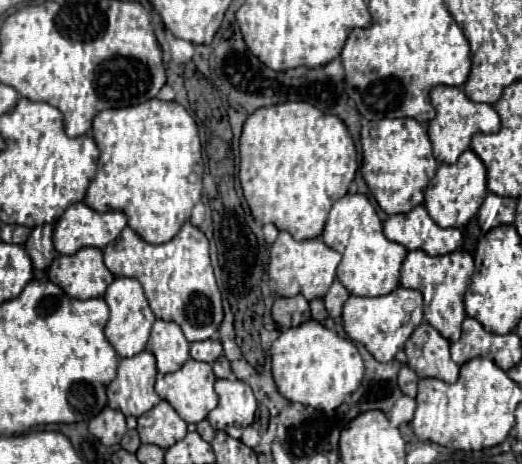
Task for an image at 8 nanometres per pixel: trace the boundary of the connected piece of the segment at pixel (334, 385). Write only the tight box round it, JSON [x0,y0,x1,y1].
[270,320,364,412]

